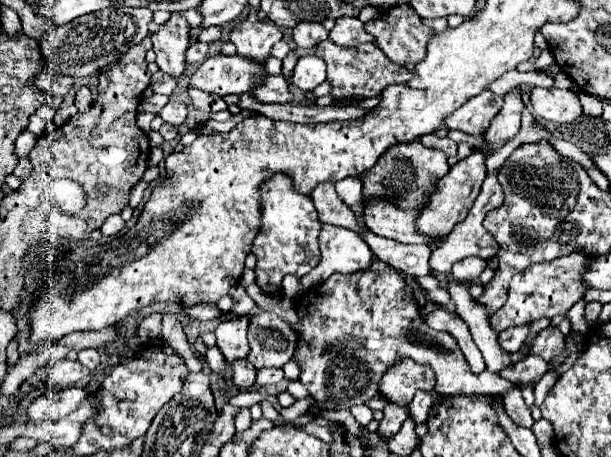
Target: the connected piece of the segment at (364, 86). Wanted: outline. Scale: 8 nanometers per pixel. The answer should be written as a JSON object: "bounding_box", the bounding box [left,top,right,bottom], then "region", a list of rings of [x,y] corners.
{"bounding_box":[315,39,413,99],"region":[[[325,39],[317,45],[315,53],[327,63],[327,79],[331,81],[331,95],[337,99],[349,97],[379,97],[387,85],[407,83],[413,73],[407,67],[401,67],[385,59],[383,51],[375,43],[363,43],[357,47],[341,47]]]}

